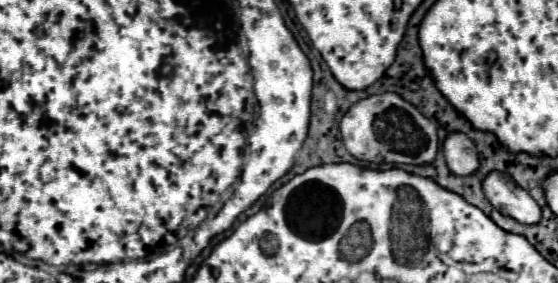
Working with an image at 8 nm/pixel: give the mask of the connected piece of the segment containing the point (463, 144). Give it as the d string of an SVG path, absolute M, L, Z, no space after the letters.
M452 133L444 141L444 159L450 171L458 177L472 175L480 169L480 159L474 143L464 133Z

